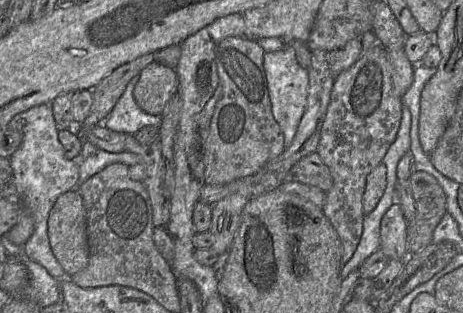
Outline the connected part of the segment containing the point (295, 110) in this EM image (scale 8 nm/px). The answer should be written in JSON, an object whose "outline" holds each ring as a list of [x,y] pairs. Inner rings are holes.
{"outline":[[[288,46],[284,50],[265,52],[263,67],[268,84],[272,113],[283,131],[284,146],[287,149],[295,138],[306,110],[309,87],[308,71],[301,67],[296,59],[294,50]]]}

